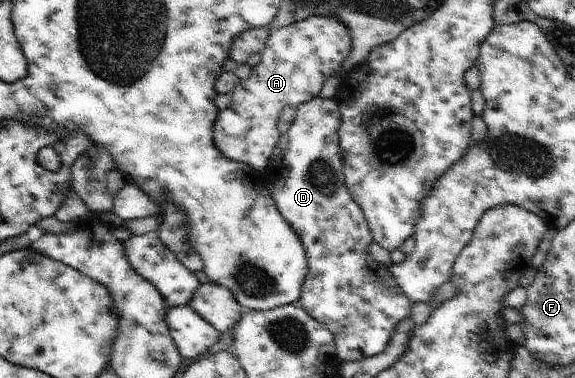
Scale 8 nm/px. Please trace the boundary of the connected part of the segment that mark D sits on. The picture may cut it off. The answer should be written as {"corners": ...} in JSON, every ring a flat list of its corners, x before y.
{"corners":[[319,96,299,104,292,125,277,141,267,171,271,179,271,195,277,208,301,238,307,254,309,272,295,304,302,306,307,314,331,332,335,338,337,356,345,362,360,361,383,352,395,334,395,326,409,316,412,300,393,280,389,267,377,262,369,254,369,246,374,242,371,229,363,210,355,204,344,184,343,155,337,134,339,124,341,112,333,99]]}

